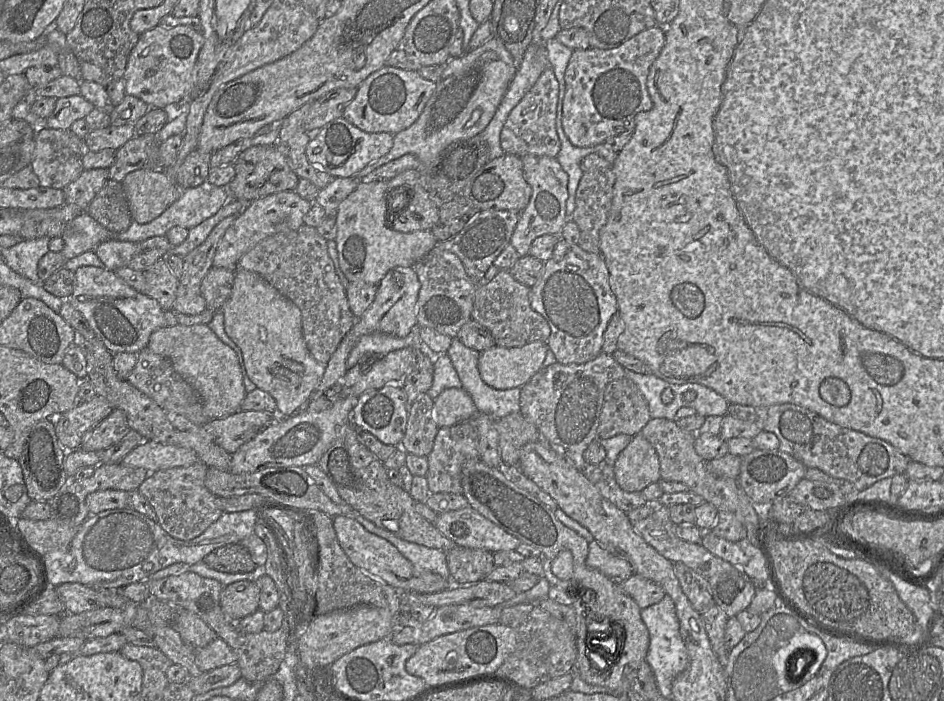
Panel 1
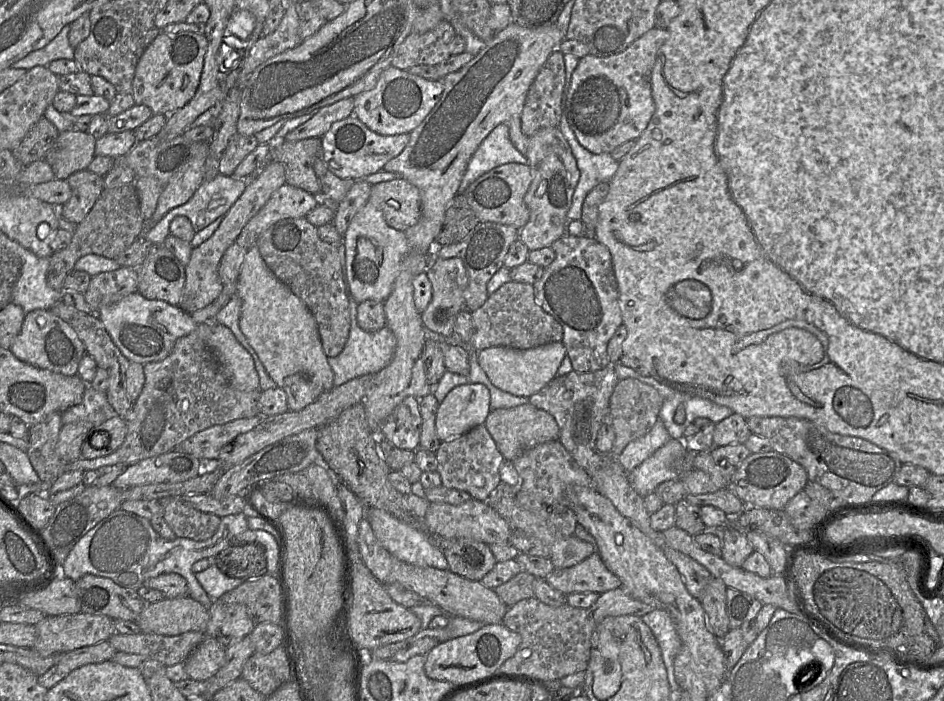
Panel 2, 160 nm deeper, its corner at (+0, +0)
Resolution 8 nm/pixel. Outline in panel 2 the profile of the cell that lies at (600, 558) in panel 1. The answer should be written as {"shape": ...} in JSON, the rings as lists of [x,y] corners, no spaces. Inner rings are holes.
{"shape":[[[597,552],[572,567],[554,569],[546,581],[564,595],[583,592],[601,594],[621,587],[619,578],[607,569]]]}

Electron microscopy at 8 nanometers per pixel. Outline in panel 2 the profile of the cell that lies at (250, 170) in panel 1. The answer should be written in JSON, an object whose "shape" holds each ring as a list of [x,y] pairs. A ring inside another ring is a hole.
{"shape":[[[321,138],[274,141],[270,153],[270,161],[284,164],[286,184],[313,195],[322,192],[321,183],[313,168],[318,157],[321,157]]]}

